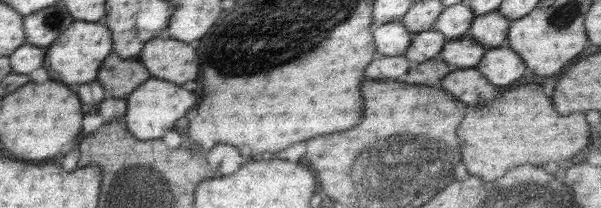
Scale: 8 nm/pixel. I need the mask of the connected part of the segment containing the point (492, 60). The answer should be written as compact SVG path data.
M505 45L486 50L476 69L494 86L506 86L524 74L526 64L516 52Z

